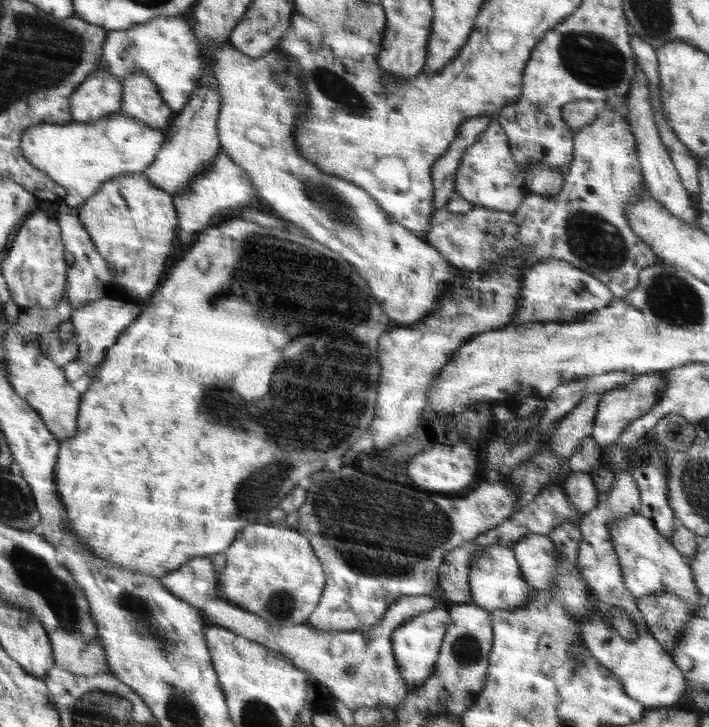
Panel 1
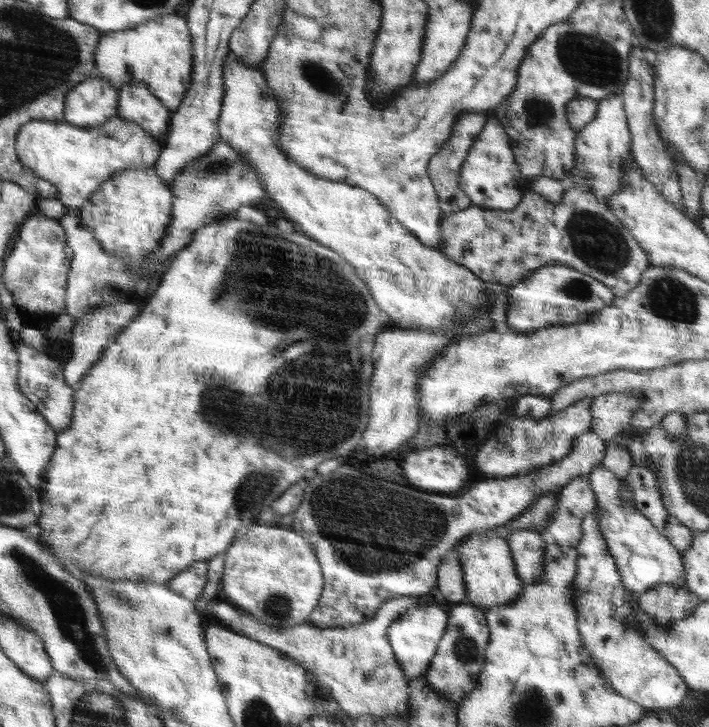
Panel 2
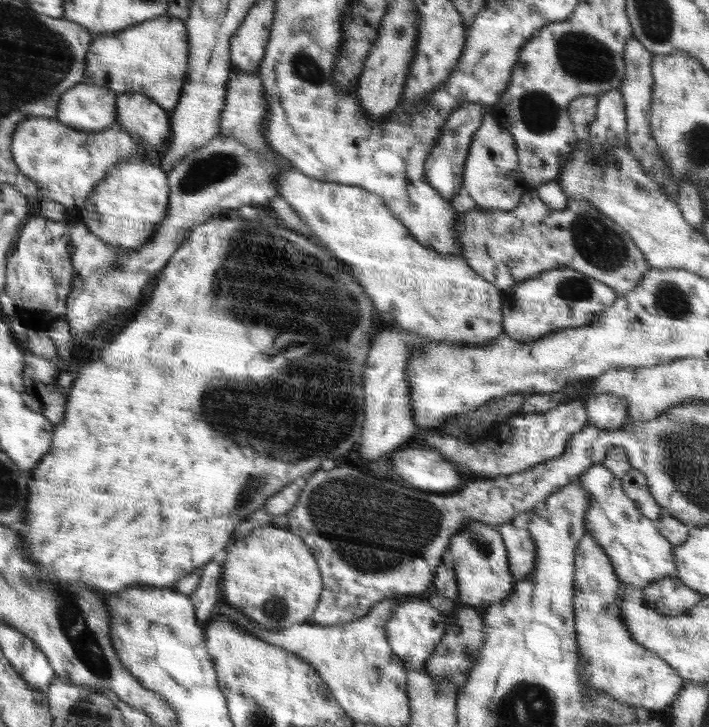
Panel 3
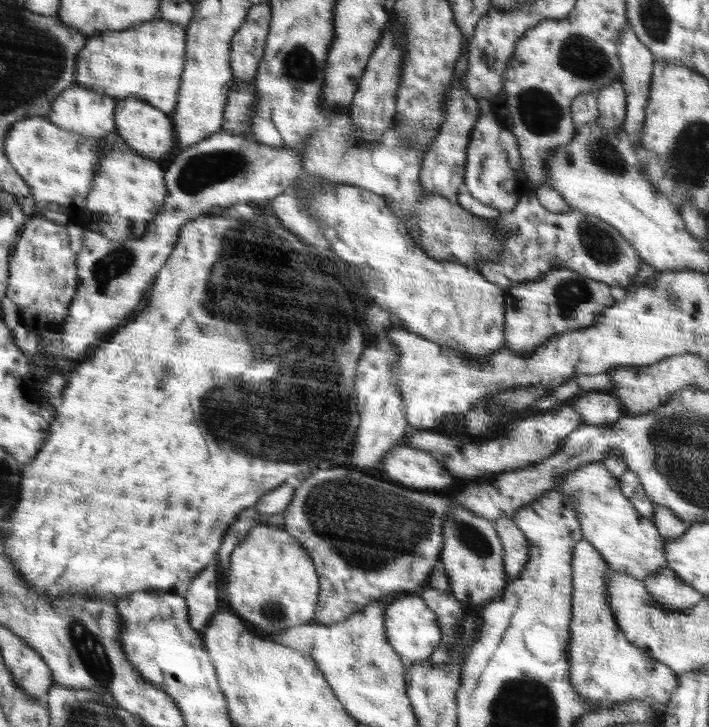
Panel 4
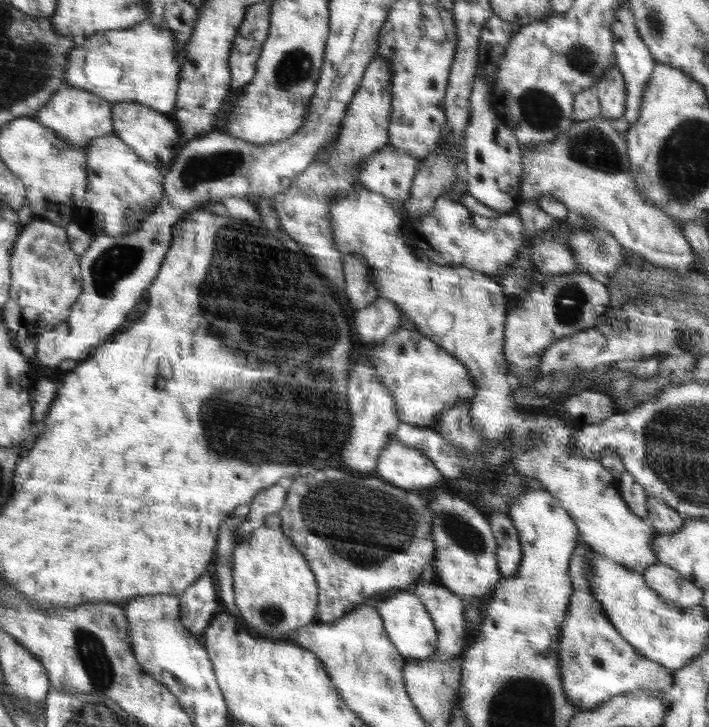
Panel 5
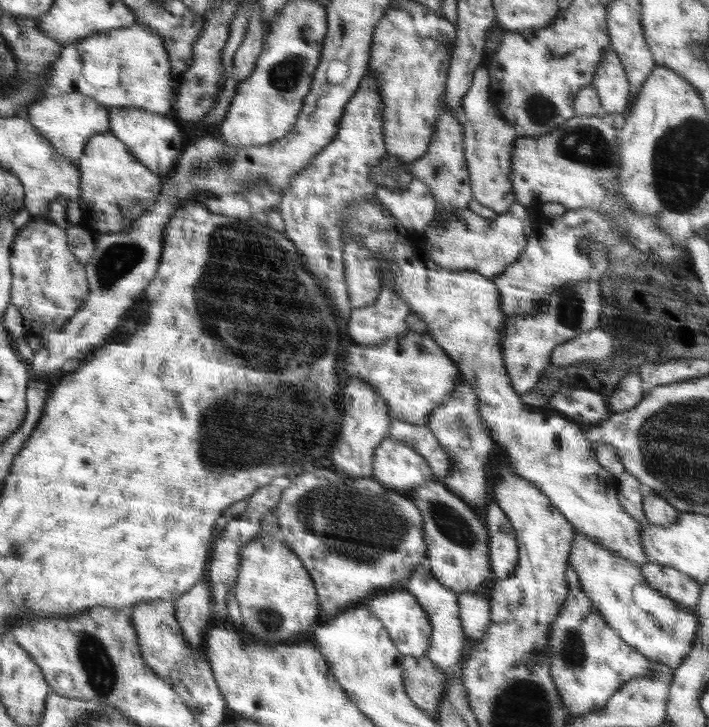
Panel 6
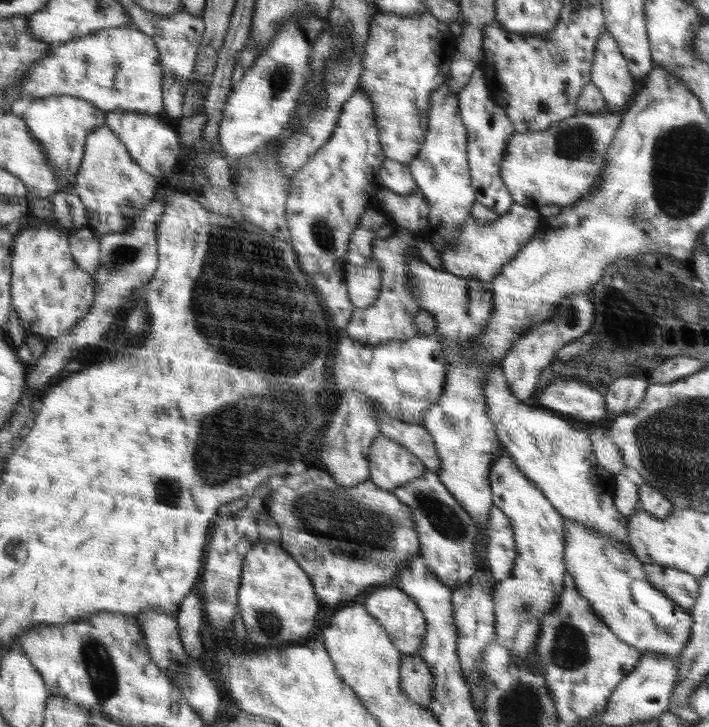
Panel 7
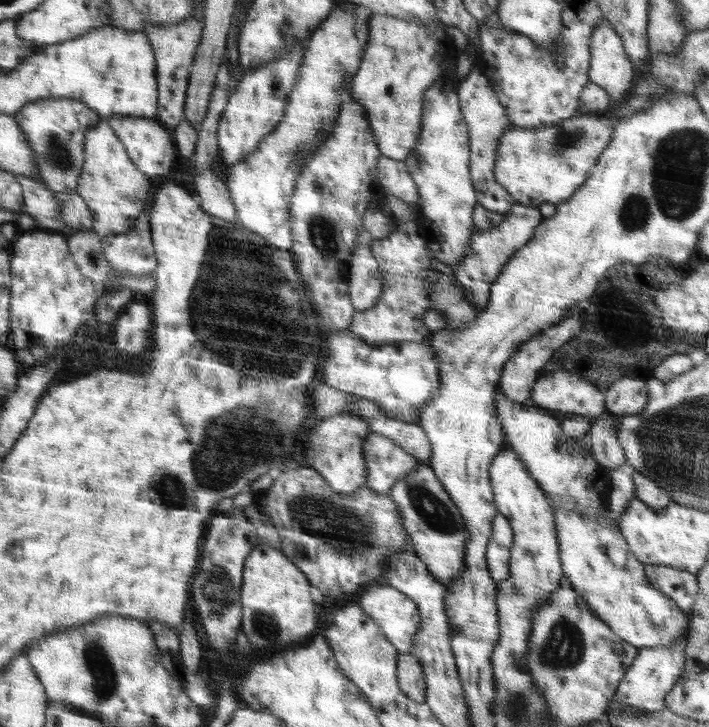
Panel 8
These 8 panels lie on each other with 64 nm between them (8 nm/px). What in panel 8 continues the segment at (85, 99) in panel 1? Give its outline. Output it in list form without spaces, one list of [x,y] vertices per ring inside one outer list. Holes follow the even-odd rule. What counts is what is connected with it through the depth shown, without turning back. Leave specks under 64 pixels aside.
[[[50,98],[25,104],[13,117],[32,148],[36,171],[42,177],[46,189],[53,194],[76,192],[84,165],[85,132],[102,120],[99,114],[73,98]]]

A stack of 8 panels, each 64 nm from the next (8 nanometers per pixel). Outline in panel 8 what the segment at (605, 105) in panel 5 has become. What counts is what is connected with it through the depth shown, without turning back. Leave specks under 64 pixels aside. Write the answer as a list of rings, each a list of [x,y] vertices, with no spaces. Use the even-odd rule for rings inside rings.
[[[602,16],[594,27],[590,35],[590,66],[587,72],[589,82],[601,86],[610,100],[614,102],[622,102],[632,90],[634,86],[634,67],[632,66],[630,57],[624,48],[622,39],[618,33],[612,28],[610,21]]]

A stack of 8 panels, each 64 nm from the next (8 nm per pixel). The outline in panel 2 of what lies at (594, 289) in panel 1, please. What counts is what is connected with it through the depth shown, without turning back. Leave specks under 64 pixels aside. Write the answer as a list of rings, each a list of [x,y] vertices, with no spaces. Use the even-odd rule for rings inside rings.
[[[547,264],[535,270],[532,275],[516,283],[507,290],[506,320],[504,326],[516,332],[533,332],[537,328],[548,326],[570,325],[590,320],[594,313],[600,312],[614,300],[615,294],[608,286],[598,282],[576,269],[569,268],[564,264]]]

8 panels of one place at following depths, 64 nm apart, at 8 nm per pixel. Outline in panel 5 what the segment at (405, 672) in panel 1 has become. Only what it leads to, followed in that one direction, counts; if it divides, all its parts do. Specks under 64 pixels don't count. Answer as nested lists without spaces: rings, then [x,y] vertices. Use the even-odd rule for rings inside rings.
[[[402,590],[390,598],[378,601],[374,608],[382,618],[387,638],[390,638],[390,642],[396,645],[396,650],[405,660],[432,658],[434,650],[436,650],[438,632],[434,627],[430,613],[416,594],[410,590]]]

